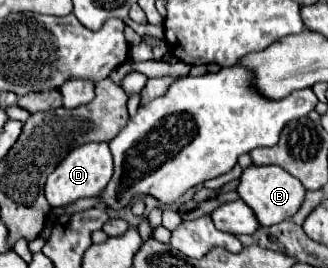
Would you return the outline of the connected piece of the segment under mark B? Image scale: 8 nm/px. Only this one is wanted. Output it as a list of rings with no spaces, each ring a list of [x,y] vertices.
[[[249,165],[241,175],[241,183],[237,187],[237,193],[255,211],[257,221],[263,227],[271,227],[271,225],[277,225],[285,219],[291,219],[299,211],[299,207],[305,201],[307,189],[301,185],[299,179],[295,179],[293,175],[289,175],[281,167],[275,167],[275,165],[263,165],[263,167]]]

